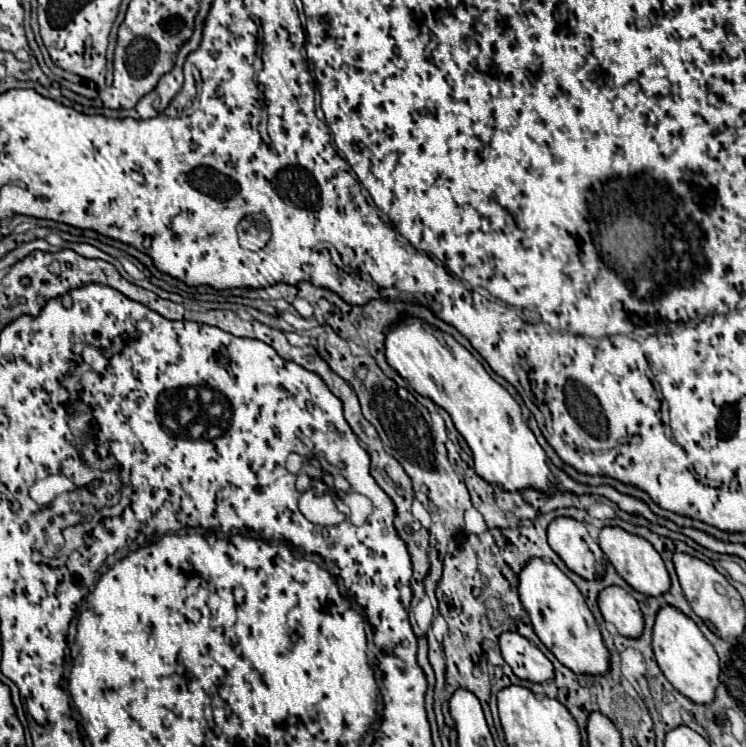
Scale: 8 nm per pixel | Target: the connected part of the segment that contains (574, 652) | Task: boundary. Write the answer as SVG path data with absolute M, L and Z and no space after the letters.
M529 558L519 572L519 596L539 640L575 674L607 674L609 650L579 588L553 562Z

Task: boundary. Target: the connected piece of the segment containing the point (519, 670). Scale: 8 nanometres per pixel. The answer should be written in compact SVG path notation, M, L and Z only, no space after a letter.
M503 632L499 636L503 660L511 666L517 678L531 682L545 682L553 678L553 664L549 658L517 632Z

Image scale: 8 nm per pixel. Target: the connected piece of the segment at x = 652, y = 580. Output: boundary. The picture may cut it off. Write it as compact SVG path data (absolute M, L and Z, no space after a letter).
M605 526L599 532L599 546L605 552L607 560L615 566L615 570L627 580L629 586L637 588L637 592L643 592L647 596L659 596L669 590L671 580L665 570L665 564L663 564L659 552L653 548L653 544L649 544L645 538L629 534L627 530L623 530L619 526Z

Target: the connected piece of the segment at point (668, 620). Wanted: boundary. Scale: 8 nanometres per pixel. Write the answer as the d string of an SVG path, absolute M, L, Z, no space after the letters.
M661 606L655 614L653 652L665 678L687 698L697 704L707 704L715 696L719 684L719 658L715 648L703 636L699 626L675 606Z

